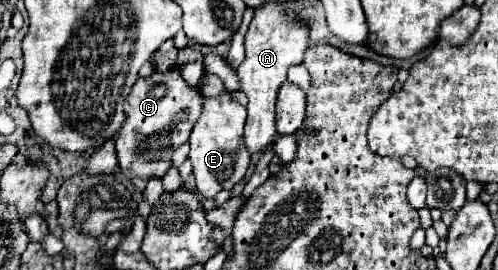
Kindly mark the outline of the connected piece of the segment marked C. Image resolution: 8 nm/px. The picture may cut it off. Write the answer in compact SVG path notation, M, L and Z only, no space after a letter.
M179 70L153 72L149 78L139 78L125 100L125 124L117 132L117 160L121 172L143 190L149 178L163 178L171 168L171 154L177 146L189 140L193 124L203 106L203 96L193 90Z

